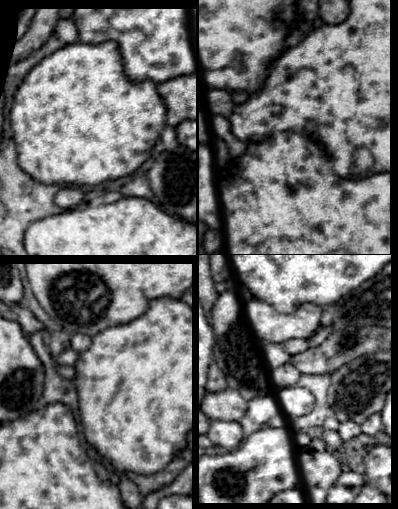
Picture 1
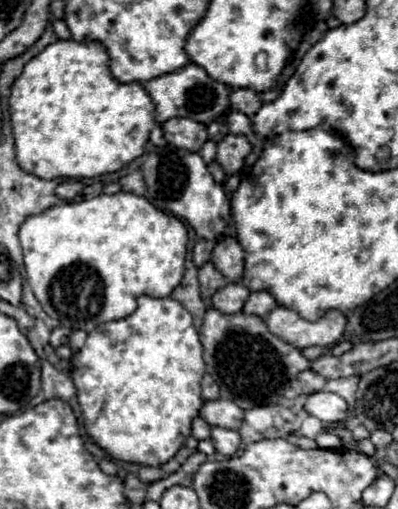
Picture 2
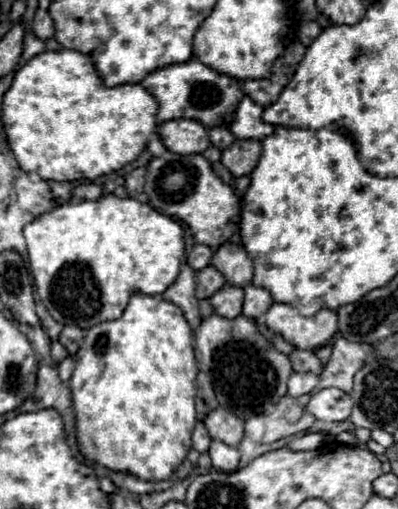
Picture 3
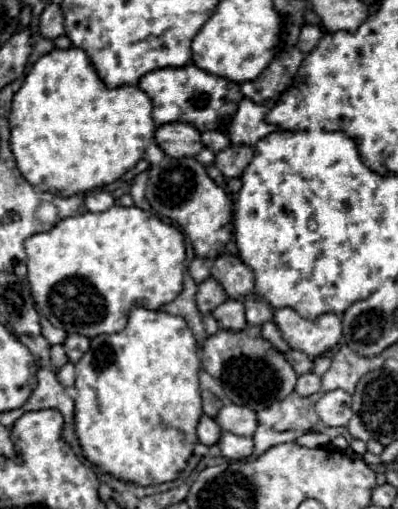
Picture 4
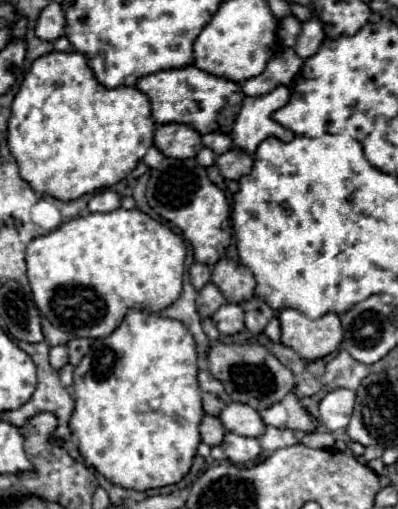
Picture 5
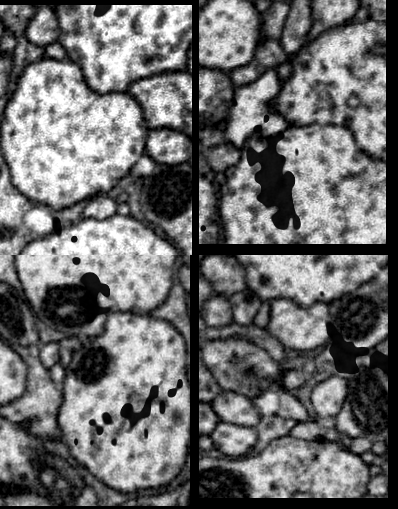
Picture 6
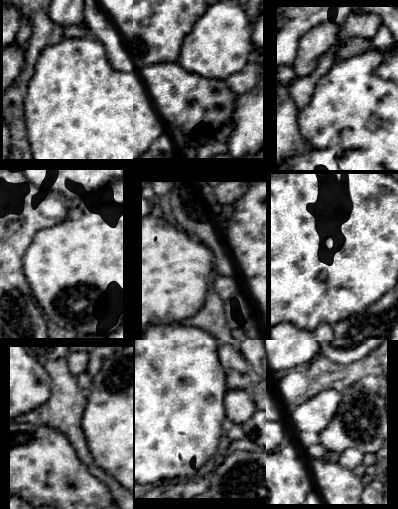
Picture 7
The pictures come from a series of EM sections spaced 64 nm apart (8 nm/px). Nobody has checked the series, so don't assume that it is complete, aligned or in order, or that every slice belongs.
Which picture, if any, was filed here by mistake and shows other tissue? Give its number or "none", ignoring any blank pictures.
none

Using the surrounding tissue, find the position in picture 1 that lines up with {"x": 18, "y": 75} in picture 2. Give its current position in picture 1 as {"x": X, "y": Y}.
{"x": 22, "y": 83}

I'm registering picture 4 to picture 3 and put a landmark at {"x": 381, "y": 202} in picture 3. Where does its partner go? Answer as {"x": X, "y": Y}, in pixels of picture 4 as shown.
{"x": 382, "y": 201}

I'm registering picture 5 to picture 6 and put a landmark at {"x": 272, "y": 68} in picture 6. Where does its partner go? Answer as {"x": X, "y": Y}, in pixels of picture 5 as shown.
{"x": 284, "y": 79}

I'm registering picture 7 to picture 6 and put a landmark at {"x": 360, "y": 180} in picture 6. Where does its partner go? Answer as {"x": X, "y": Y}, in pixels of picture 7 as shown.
{"x": 367, "y": 200}

